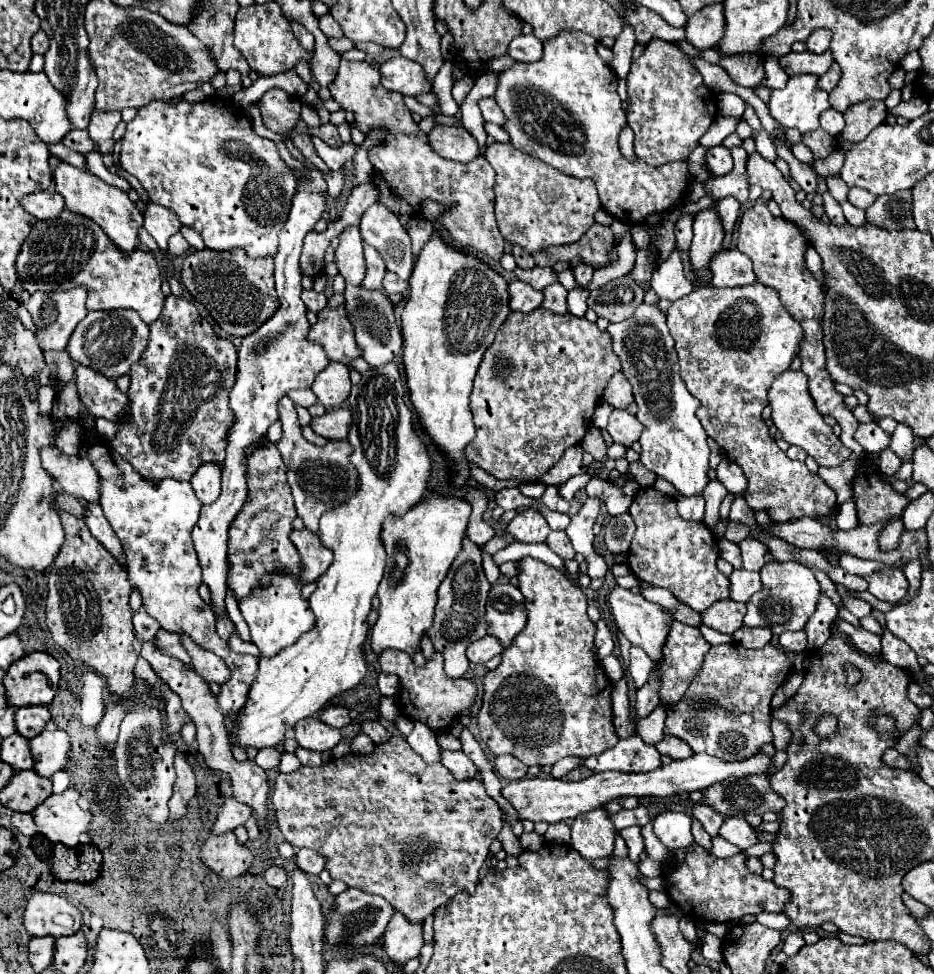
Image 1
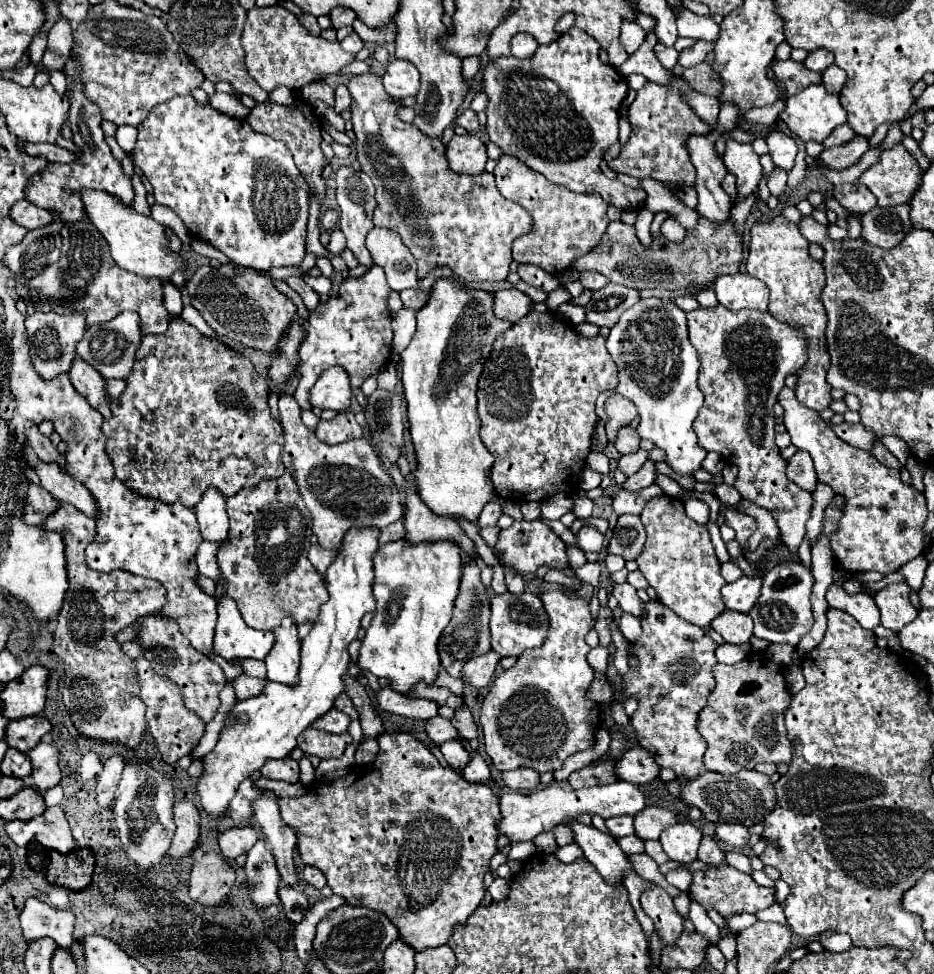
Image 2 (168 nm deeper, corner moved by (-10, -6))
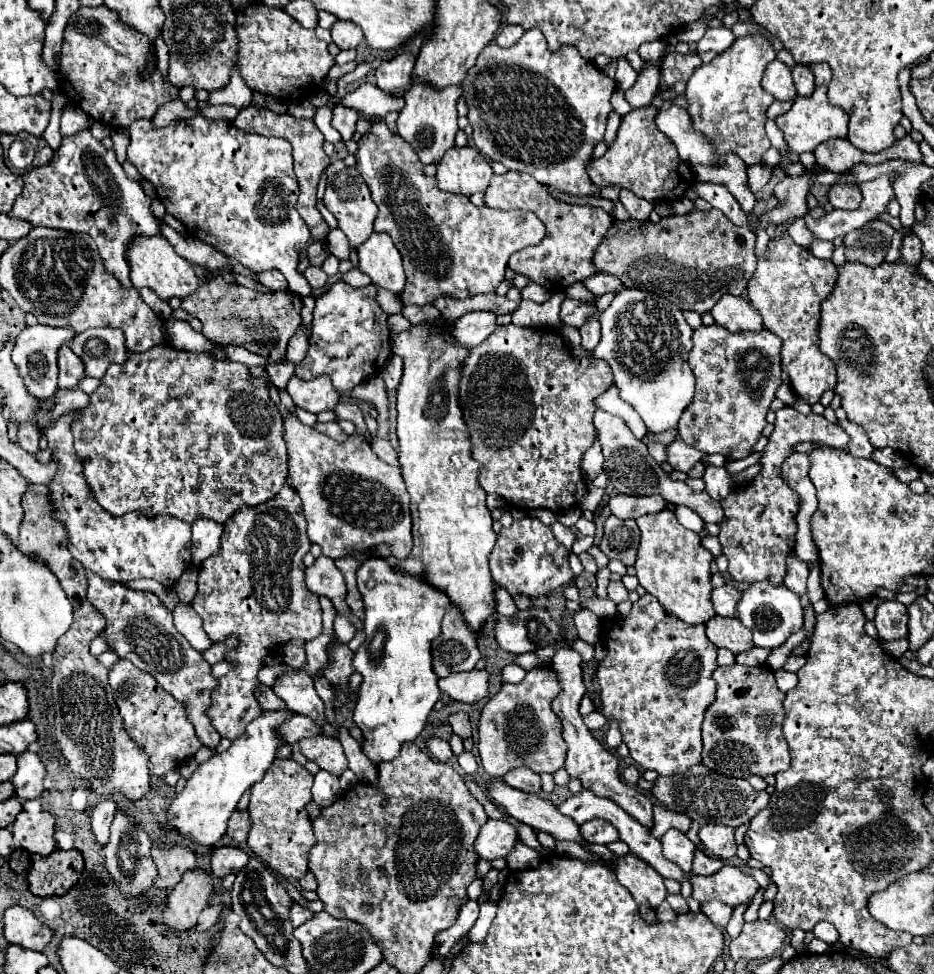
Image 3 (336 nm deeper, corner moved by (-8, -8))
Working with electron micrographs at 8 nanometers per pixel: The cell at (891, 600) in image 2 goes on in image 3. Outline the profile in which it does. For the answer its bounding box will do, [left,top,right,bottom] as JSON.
[874,600,908,640]

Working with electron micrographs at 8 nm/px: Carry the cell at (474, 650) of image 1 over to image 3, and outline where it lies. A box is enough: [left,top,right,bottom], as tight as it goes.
[438,670,490,704]

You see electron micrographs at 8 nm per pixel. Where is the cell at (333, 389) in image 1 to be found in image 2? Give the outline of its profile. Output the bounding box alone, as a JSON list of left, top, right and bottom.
[308,366,352,410]

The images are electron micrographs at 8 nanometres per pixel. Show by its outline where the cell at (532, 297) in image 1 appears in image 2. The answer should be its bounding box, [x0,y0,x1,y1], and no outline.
[494,288,532,322]

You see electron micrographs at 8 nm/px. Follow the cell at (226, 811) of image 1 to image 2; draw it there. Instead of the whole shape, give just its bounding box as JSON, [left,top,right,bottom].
[218,826,258,862]

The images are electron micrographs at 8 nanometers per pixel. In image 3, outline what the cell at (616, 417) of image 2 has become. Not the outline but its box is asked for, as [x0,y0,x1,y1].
[594,410,726,524]

